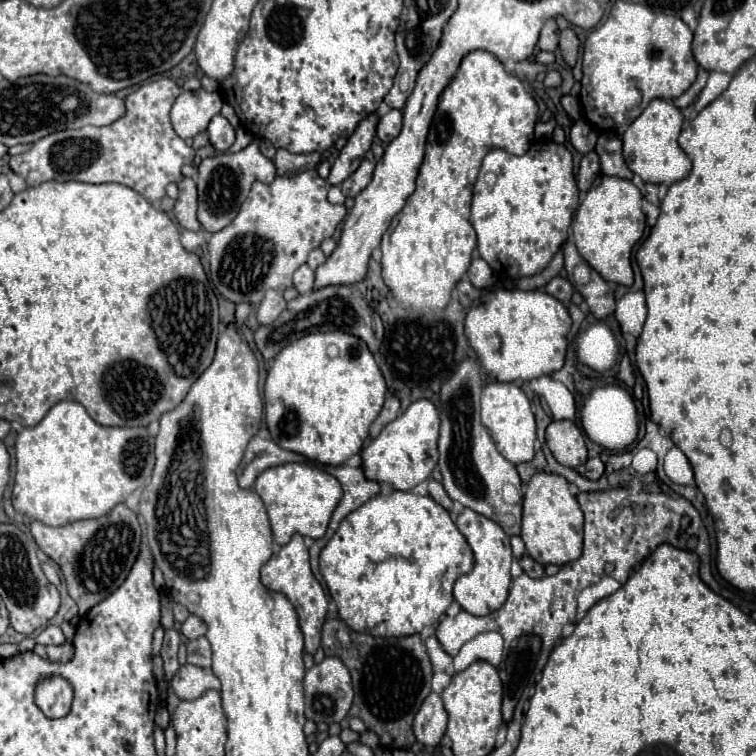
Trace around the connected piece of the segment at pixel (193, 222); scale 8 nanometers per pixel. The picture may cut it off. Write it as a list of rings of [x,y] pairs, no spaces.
[[[183,179],[177,183],[179,187],[179,197],[175,201],[173,213],[177,217],[177,221],[181,223],[181,227],[191,229],[191,231],[199,231],[199,221],[197,221],[197,189],[195,189],[195,181],[193,179]]]

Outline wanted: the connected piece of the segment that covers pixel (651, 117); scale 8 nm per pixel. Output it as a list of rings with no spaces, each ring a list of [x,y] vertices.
[[[653,99],[647,109],[623,133],[623,157],[627,167],[645,183],[673,185],[691,171],[691,161],[679,147],[677,139],[683,127],[681,111],[665,99]]]

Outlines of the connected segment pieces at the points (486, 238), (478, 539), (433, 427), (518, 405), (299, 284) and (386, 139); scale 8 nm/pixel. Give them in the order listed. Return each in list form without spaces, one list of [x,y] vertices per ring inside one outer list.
[[[535,141],[531,149],[517,157],[503,149],[491,149],[479,170],[477,183],[473,187],[473,207],[471,207],[471,225],[477,231],[477,249],[481,257],[491,265],[491,269],[501,275],[515,279],[537,275],[541,273],[553,255],[565,245],[569,225],[573,219],[573,213],[579,207],[579,189],[575,183],[573,173],[573,159],[571,153],[553,141]]]
[[[467,507],[463,509],[463,513],[459,513],[455,525],[461,531],[461,535],[467,539],[467,543],[471,545],[471,551],[473,551],[473,557],[475,557],[475,567],[473,567],[471,573],[461,575],[455,581],[453,597],[461,605],[461,609],[471,613],[471,615],[493,613],[495,609],[503,607],[503,601],[507,601],[507,593],[509,593],[509,587],[511,587],[509,567],[511,567],[513,555],[511,555],[509,537],[505,535],[505,531],[497,523],[493,523],[491,519],[479,515],[479,513],[475,513],[473,509],[467,509]]]
[[[419,399],[411,403],[403,415],[385,425],[381,435],[361,451],[361,469],[369,481],[379,485],[387,483],[395,491],[411,491],[415,485],[427,481],[437,465],[437,437],[439,413],[429,399]]]
[[[489,383],[481,395],[481,423],[489,429],[497,451],[511,461],[513,465],[525,463],[533,459],[535,445],[535,417],[531,411],[531,403],[525,397],[523,389],[513,383]]]
[[[301,265],[295,273],[293,273],[293,283],[295,289],[303,295],[303,293],[311,293],[313,291],[313,281],[315,281],[315,273],[309,265]]]
[[[391,109],[385,117],[379,119],[377,123],[377,137],[387,145],[391,143],[399,131],[401,131],[401,121],[403,121],[403,113],[397,111],[397,109]]]

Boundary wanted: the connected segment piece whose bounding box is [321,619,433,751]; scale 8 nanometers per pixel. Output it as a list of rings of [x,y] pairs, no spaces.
[[[329,619],[323,625],[321,647],[325,655],[337,655],[353,677],[353,709],[349,715],[359,717],[369,731],[379,737],[387,751],[409,749],[415,743],[411,723],[425,697],[431,693],[431,661],[421,635],[409,637],[373,637],[349,629],[341,619]]]

